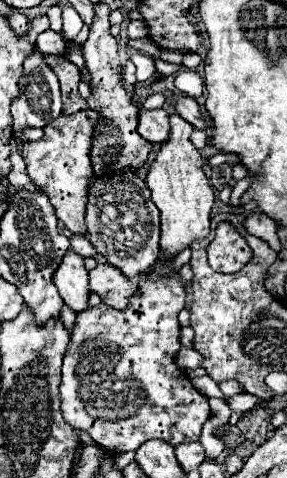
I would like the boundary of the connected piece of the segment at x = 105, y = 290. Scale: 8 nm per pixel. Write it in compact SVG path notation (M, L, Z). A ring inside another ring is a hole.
M100 262L94 270L88 272L90 276L90 292L98 294L104 304L122 310L126 306L126 298L134 292L134 280L124 278L114 266Z

